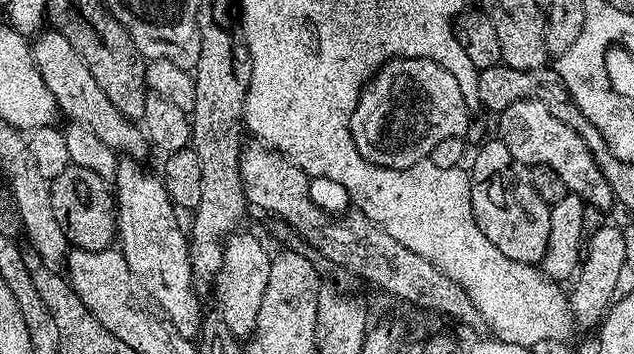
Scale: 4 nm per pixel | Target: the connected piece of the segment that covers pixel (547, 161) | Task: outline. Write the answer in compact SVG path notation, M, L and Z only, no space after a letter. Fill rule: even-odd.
M522 96L515 102L510 102L498 118L498 141L503 142L505 148L509 148L509 152L513 152L517 160L524 162L528 168L532 166L553 168L553 172L557 172L557 176L565 180L568 191L583 199L588 206L595 206L607 212L610 211L610 206L616 205L613 188L609 180L605 180L585 140L576 130L569 128L569 124L557 120L544 101L535 96Z

